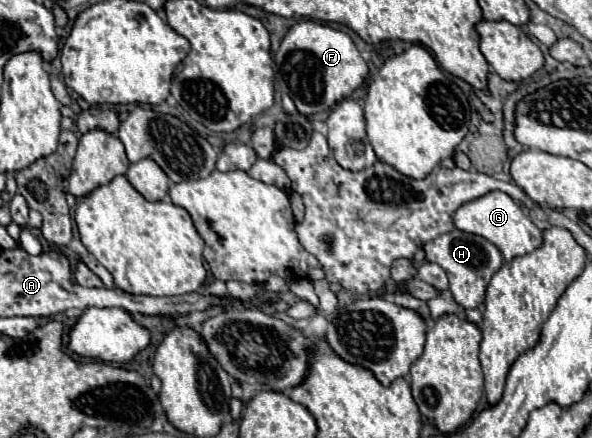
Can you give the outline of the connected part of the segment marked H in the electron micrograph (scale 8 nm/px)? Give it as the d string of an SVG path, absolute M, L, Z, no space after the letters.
M458 229L450 231L450 233L444 233L442 237L426 243L424 251L426 251L428 261L438 263L446 271L446 275L450 279L450 291L452 291L454 299L464 309L474 309L474 307L480 307L484 303L486 285L492 279L492 275L504 263L504 257L494 243L490 243L488 239L484 239L480 235L464 233L464 231L458 231Z

